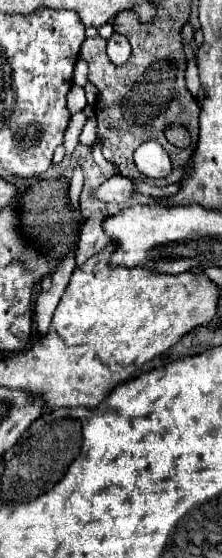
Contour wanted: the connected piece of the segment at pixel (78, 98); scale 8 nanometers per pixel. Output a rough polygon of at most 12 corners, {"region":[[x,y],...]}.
{"region":[[72,86],[68,92],[70,114],[86,106],[84,88]]}

